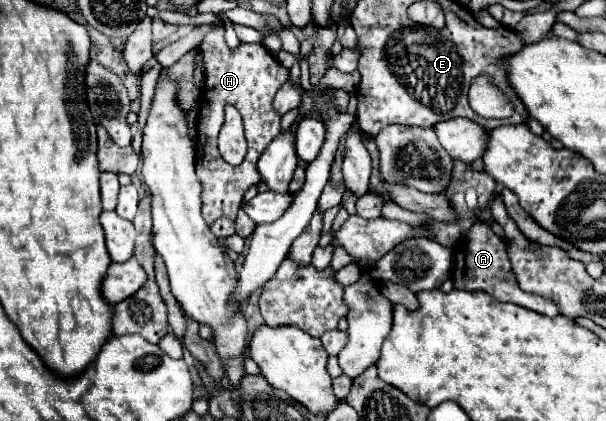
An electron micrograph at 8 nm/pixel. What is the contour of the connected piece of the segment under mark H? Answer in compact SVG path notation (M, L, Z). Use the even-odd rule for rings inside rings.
M214 25L202 43L204 49L204 63L206 63L206 81L200 91L200 115L198 115L198 143L196 143L196 175L200 177L202 185L202 215L208 225L212 225L220 217L236 219L236 213L242 205L242 197L250 185L260 181L256 171L256 161L262 151L272 143L272 139L280 133L278 129L278 113L272 109L272 99L276 91L286 83L288 69L284 69L268 49L258 43L242 43L236 49L228 49L224 41L224 27ZM224 105L234 105L244 121L246 127L246 141L248 153L244 161L234 167L226 163L217 146Z

